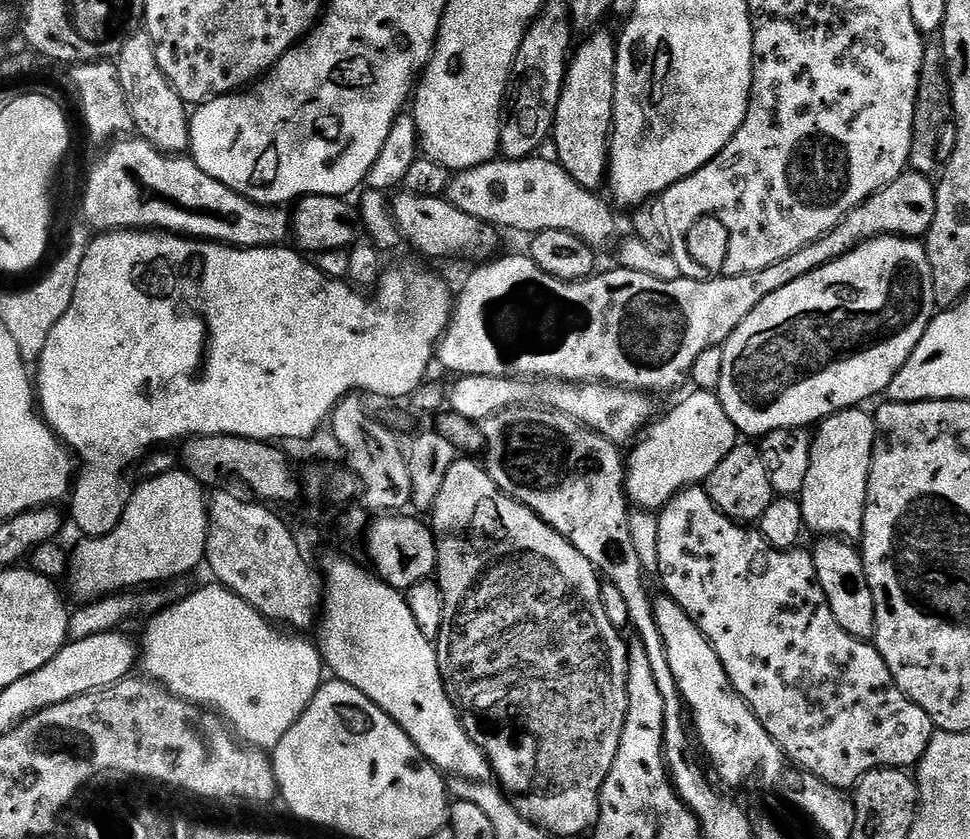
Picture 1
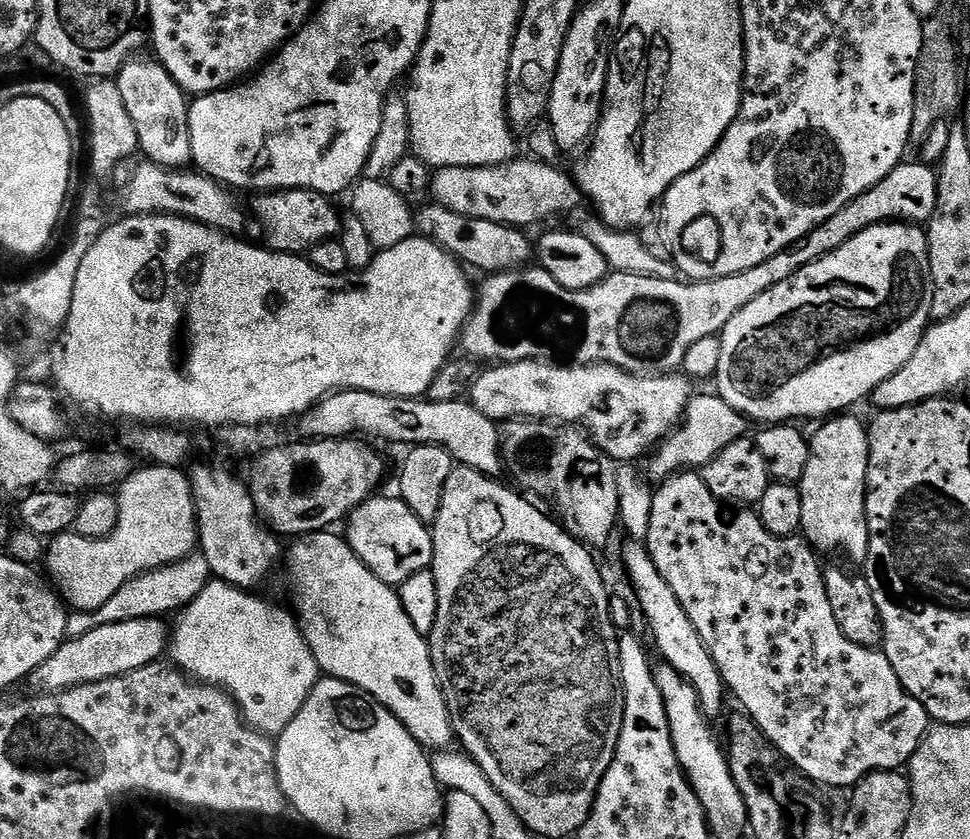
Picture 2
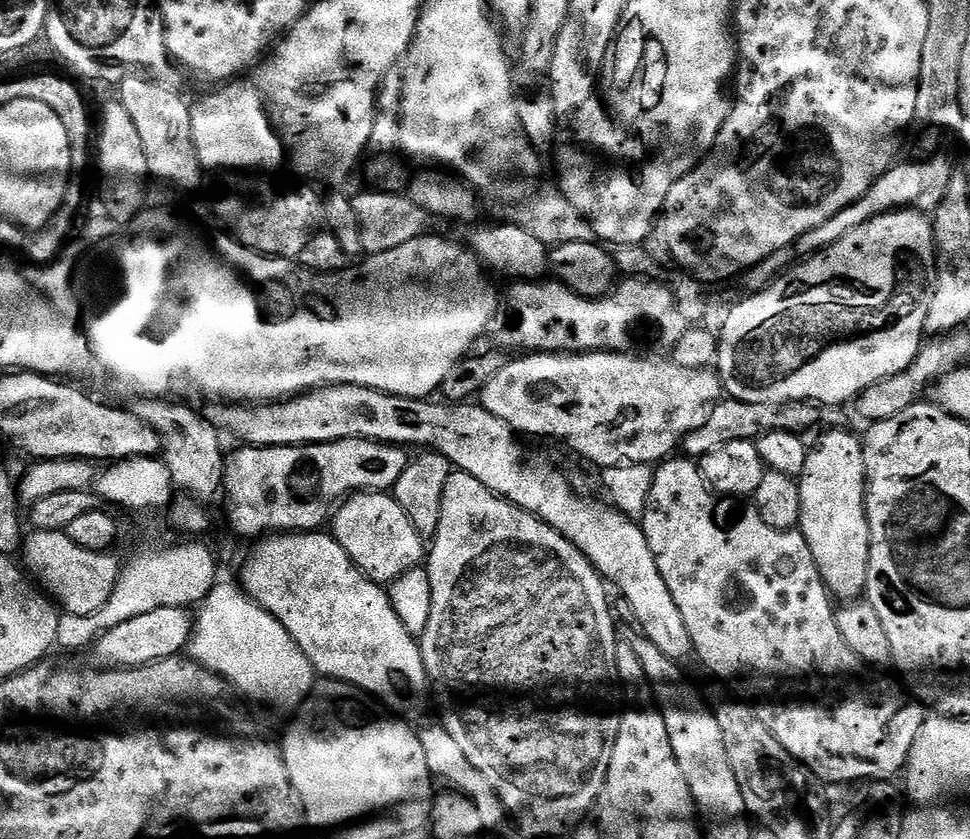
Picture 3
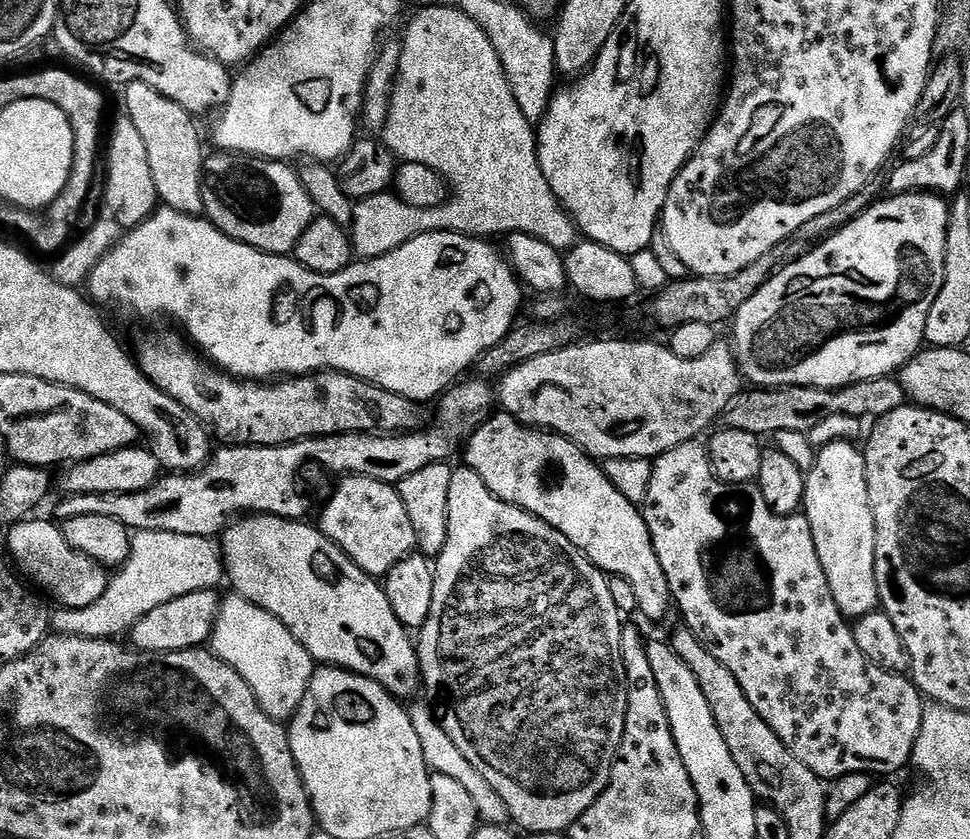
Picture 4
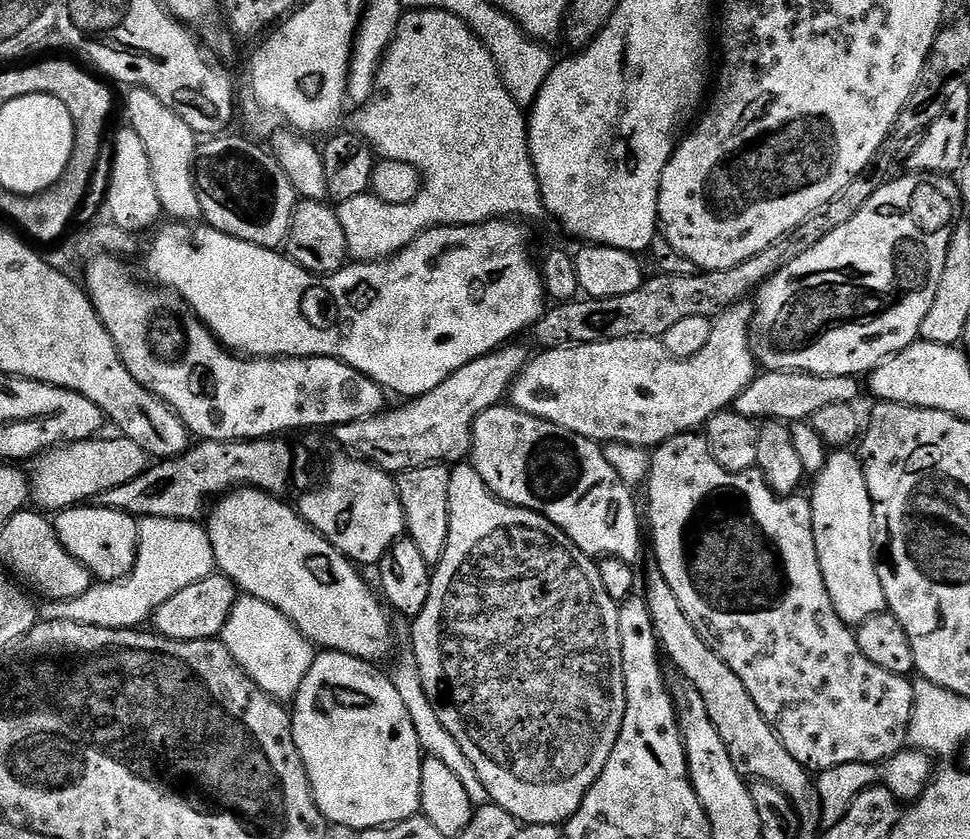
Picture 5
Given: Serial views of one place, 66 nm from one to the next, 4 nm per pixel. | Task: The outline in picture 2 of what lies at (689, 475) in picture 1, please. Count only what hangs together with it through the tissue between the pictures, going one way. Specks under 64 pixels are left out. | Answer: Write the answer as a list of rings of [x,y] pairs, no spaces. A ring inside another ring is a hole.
[[[719,394],[711,395],[693,395],[678,427],[669,432],[651,453],[647,461],[649,462],[647,475],[649,477],[652,475],[656,482],[663,482],[669,476],[685,470],[703,469],[704,465],[713,460],[722,449],[730,446],[730,442],[743,440],[749,435],[748,417],[734,410],[734,406],[730,406]]]

